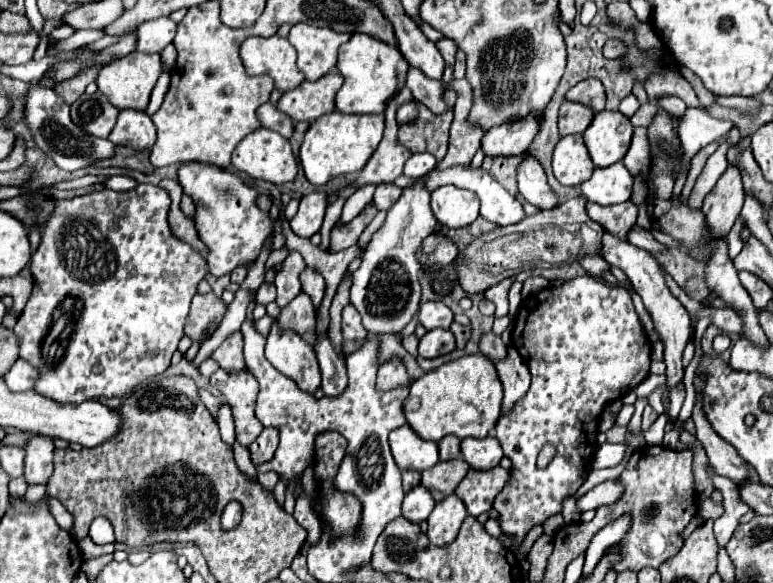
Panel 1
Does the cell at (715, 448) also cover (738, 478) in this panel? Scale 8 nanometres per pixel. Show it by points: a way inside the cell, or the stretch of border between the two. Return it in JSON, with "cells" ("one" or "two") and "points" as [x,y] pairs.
{"cells":"one","points":[[724,463]]}

